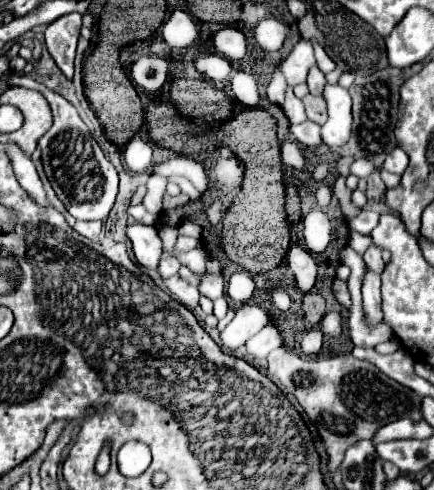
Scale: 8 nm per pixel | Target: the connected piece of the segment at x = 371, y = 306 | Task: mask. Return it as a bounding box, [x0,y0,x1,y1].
[362,269,382,323]

